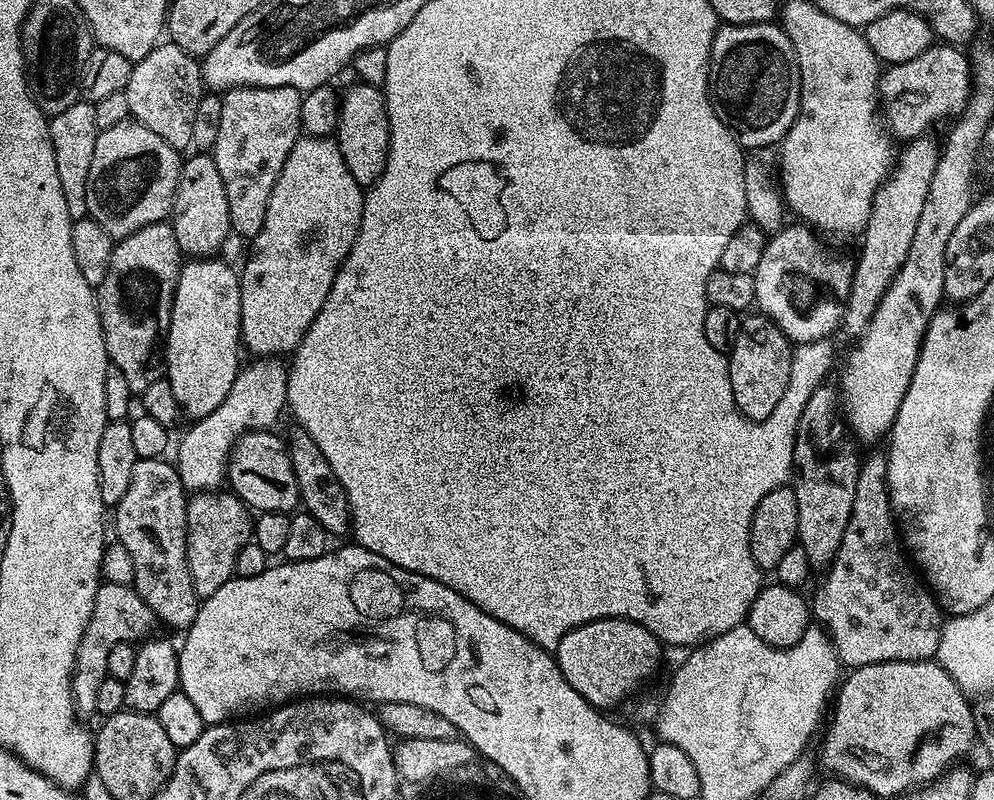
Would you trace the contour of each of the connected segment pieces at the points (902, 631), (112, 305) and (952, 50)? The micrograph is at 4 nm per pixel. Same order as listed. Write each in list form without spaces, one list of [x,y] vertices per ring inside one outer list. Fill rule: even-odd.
[[[883,451],[872,452],[863,457],[858,486],[854,490],[854,506],[848,519],[846,534],[842,538],[842,546],[838,546],[838,554],[823,573],[825,576],[820,589],[810,596],[810,612],[815,623],[828,633],[836,657],[840,659],[841,665],[849,669],[878,662],[930,660],[935,657],[940,641],[942,609],[935,595],[922,583],[917,569],[910,563],[902,547],[902,537],[892,514],[886,482],[887,461],[888,457]]]
[[[171,223],[142,226],[142,230],[119,237],[113,243],[110,262],[106,266],[106,278],[102,278],[102,282],[95,289],[96,309],[100,315],[100,325],[111,367],[122,370],[122,374],[126,374],[126,382],[130,382],[134,390],[143,390],[150,382],[161,379],[162,360],[161,357],[160,360],[156,357],[156,347],[159,344],[161,347],[162,338],[168,335],[172,299],[181,267],[182,253],[174,238]]]
[[[947,42],[933,43],[910,62],[889,64],[880,73],[880,94],[883,107],[888,107],[886,124],[900,142],[911,142],[923,137],[935,124],[951,121],[964,111],[972,94],[972,66],[957,45]]]

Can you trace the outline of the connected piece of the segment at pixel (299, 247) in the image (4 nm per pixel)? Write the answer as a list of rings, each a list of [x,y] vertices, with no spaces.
[[[301,135],[294,150],[290,150],[286,158],[286,166],[282,166],[282,174],[278,174],[278,182],[274,182],[274,190],[270,190],[270,202],[266,206],[262,230],[251,237],[252,249],[248,252],[248,261],[244,269],[241,267],[238,272],[240,334],[243,347],[247,351],[249,348],[253,357],[280,358],[284,356],[283,352],[295,352],[302,342],[318,310],[322,310],[326,294],[330,294],[336,272],[354,246],[356,235],[360,232],[365,195],[365,189],[354,178],[354,174],[350,174],[335,139]]]

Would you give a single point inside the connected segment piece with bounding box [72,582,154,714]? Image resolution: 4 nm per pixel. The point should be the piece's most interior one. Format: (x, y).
(119, 617)

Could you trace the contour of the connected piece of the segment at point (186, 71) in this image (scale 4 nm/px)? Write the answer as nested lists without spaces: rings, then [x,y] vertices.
[[[161,42],[146,58],[132,65],[130,82],[126,82],[124,91],[126,102],[130,102],[128,111],[131,119],[137,120],[146,130],[154,130],[162,142],[171,148],[185,150],[196,136],[196,115],[200,112],[200,95],[206,92],[202,75],[202,64],[195,56],[182,50],[177,44]]]

